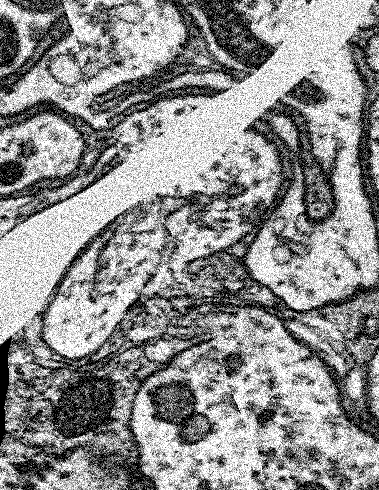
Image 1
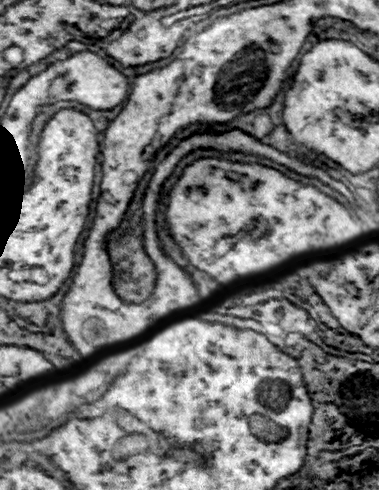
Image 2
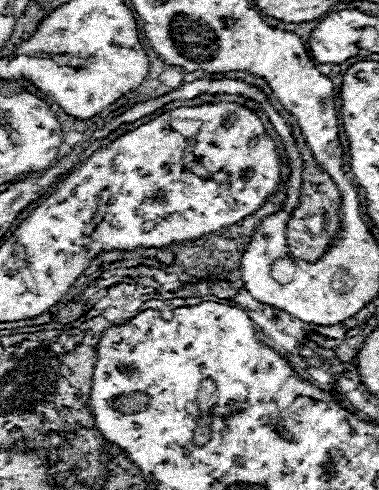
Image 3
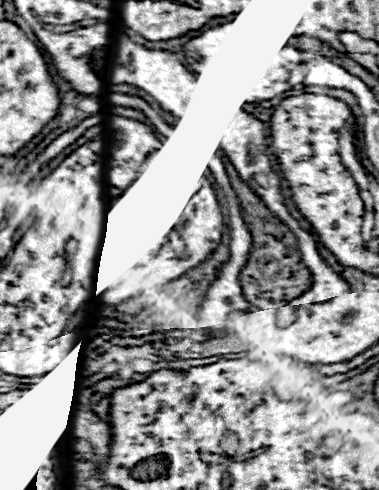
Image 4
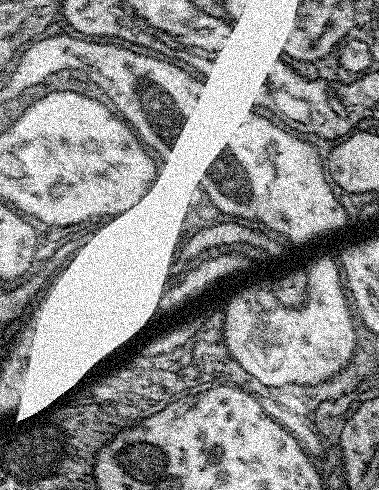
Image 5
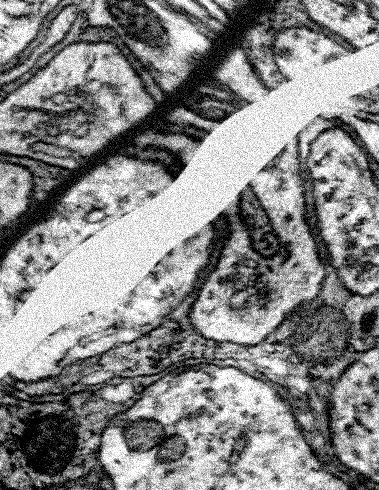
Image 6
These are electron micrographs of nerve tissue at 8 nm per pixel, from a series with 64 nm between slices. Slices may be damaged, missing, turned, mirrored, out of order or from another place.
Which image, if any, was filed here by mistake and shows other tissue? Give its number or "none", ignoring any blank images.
none

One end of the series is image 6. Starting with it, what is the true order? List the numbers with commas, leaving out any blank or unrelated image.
6, 1, 5, 2, 3, 4

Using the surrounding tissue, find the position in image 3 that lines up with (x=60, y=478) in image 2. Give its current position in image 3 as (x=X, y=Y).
(x=343, y=459)

